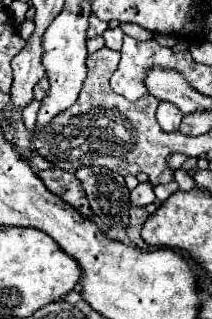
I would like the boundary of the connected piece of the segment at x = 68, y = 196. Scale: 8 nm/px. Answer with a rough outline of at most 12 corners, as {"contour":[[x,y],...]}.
{"contour":[[59,168],[37,172],[45,186],[91,216],[81,182]]}

